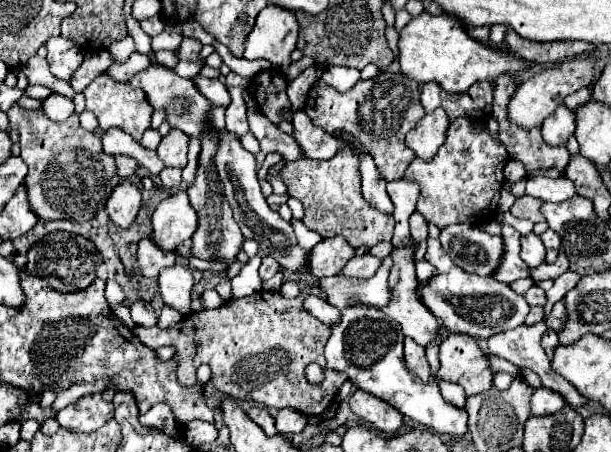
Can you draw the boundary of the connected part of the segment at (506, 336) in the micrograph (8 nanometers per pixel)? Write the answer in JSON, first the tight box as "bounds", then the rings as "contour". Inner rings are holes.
{"bounds":[488,321,588,407],"contour":[[[540,321],[540,323],[536,323],[536,325],[520,325],[520,327],[516,327],[516,329],[510,329],[510,331],[498,333],[498,335],[492,335],[492,337],[488,339],[488,351],[490,351],[492,355],[496,355],[496,357],[502,357],[502,359],[506,359],[506,361],[518,365],[518,367],[528,367],[528,369],[532,369],[532,371],[542,379],[542,385],[544,385],[546,389],[554,389],[556,393],[564,395],[564,399],[568,401],[570,407],[582,407],[588,399],[582,397],[564,377],[560,377],[558,373],[554,373],[552,367],[550,367],[550,359],[548,359],[546,351],[544,351],[542,345],[540,345],[542,335],[546,333],[546,329],[548,329],[546,323]]]}

